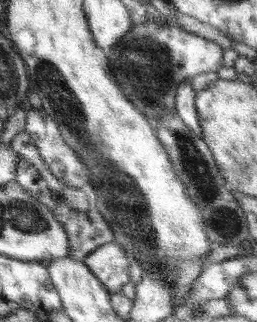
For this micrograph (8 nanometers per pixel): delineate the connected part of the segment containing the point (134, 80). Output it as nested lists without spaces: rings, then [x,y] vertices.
[[[155,19],[133,25],[107,53],[108,70],[116,84],[154,128],[162,114],[177,112],[175,98],[180,82],[224,66],[224,49],[219,44],[175,24],[158,24]]]

